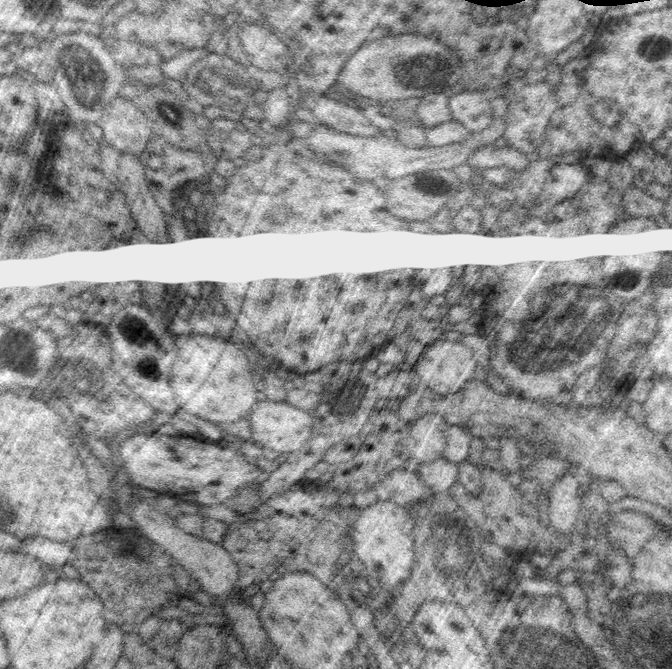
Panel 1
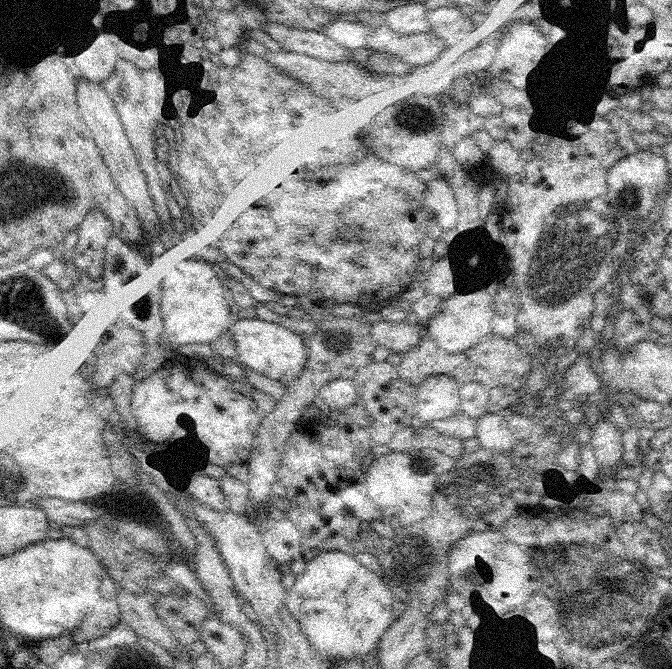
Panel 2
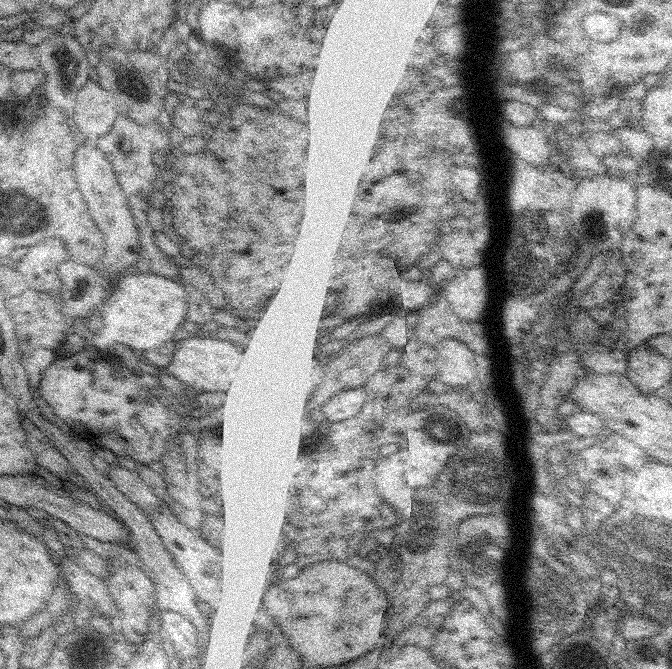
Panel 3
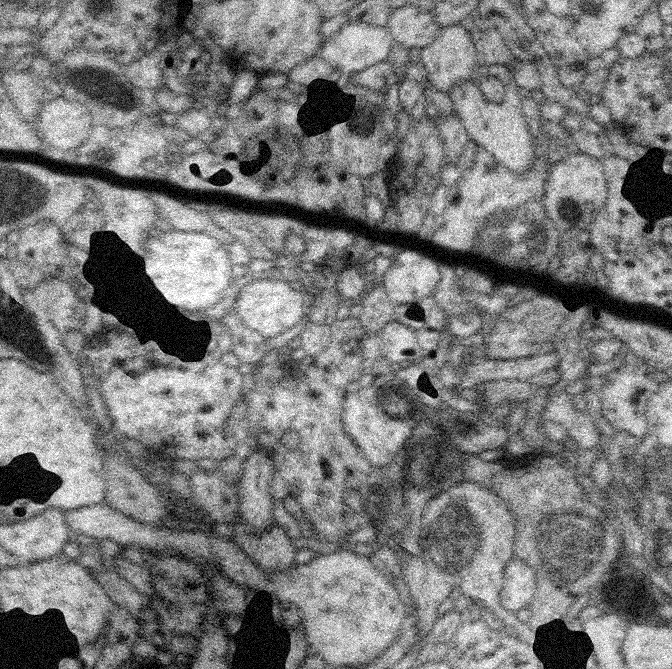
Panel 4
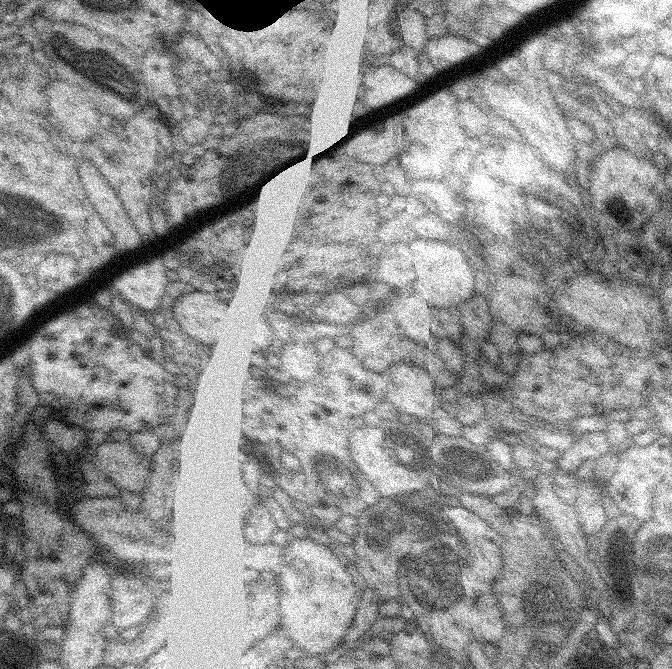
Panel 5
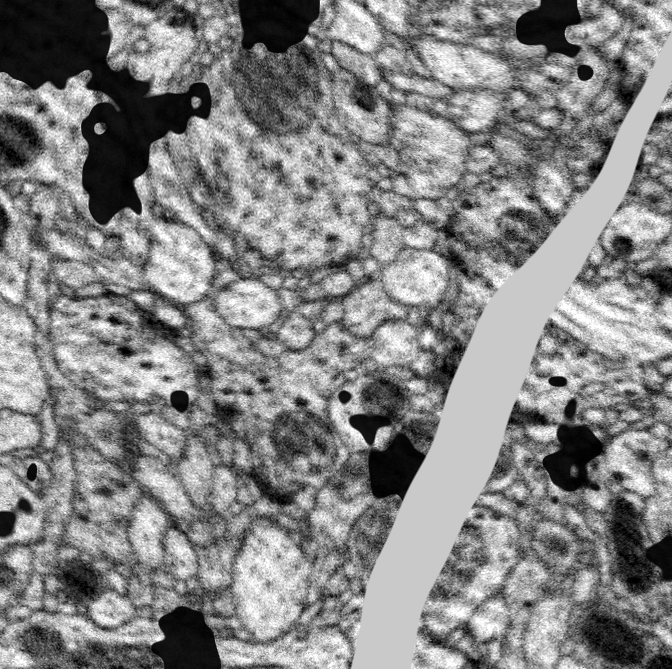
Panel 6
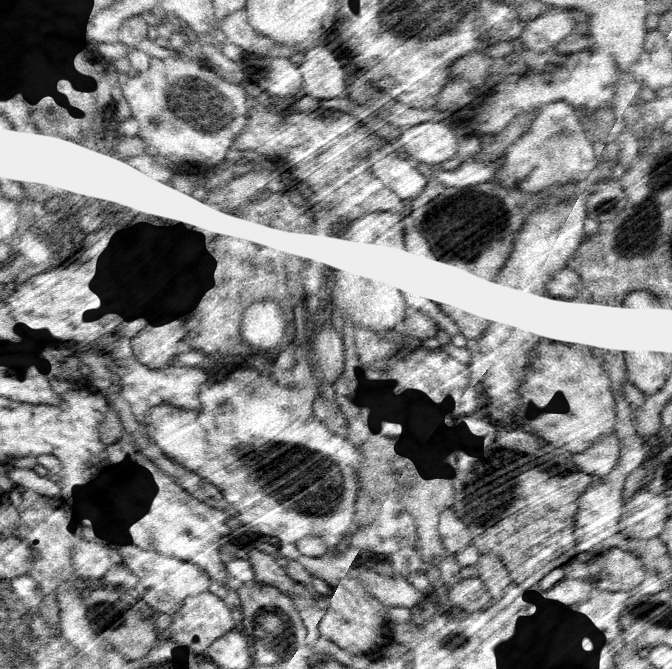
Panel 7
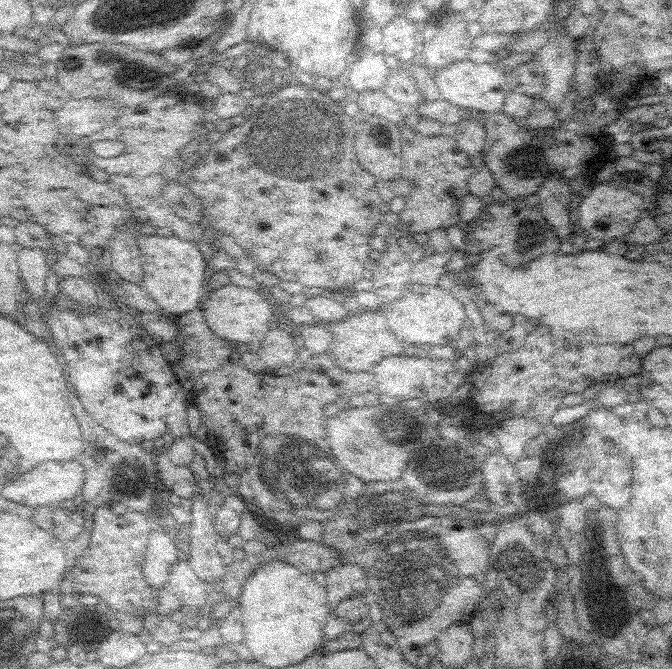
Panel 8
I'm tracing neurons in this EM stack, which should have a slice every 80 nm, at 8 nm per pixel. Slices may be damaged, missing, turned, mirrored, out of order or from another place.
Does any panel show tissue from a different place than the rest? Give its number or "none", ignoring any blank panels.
7

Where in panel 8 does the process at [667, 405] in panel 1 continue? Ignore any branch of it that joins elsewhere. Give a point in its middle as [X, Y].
[666, 367]

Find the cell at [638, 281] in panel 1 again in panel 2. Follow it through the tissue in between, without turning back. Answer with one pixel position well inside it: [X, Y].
[633, 183]

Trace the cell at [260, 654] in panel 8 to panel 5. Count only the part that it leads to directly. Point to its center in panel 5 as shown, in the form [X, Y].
[318, 596]

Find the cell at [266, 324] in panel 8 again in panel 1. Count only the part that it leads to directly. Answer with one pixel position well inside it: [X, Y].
[276, 427]

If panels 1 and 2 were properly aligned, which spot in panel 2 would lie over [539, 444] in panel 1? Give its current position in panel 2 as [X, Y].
[568, 379]

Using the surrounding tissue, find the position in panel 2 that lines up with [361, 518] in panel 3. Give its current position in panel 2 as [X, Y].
[360, 515]

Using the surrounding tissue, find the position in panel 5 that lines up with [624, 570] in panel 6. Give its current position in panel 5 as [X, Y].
[617, 609]

